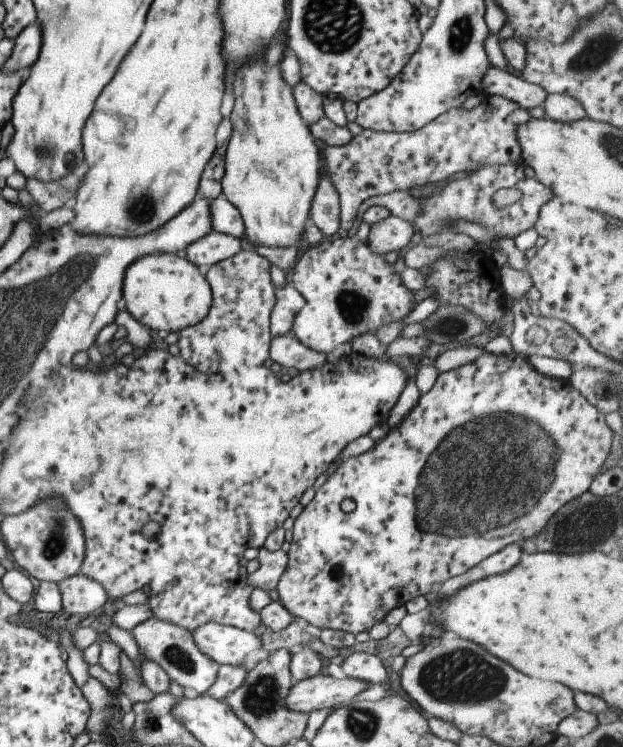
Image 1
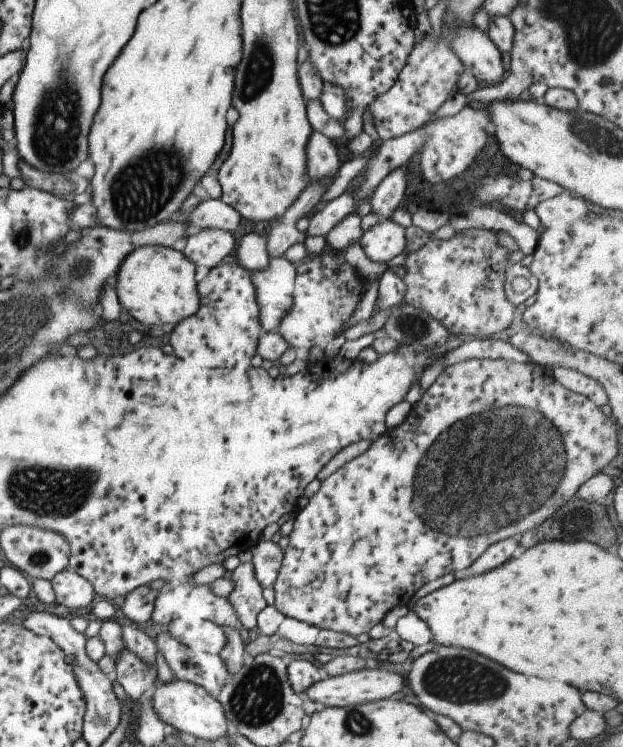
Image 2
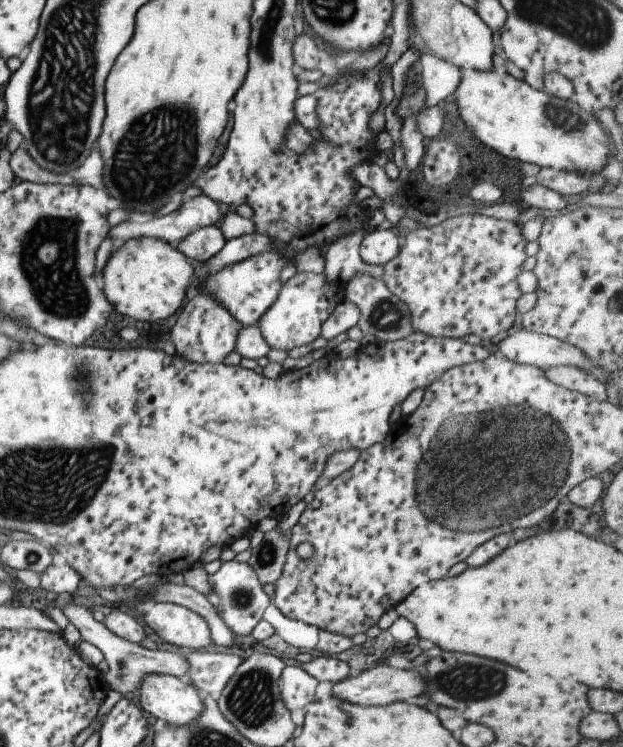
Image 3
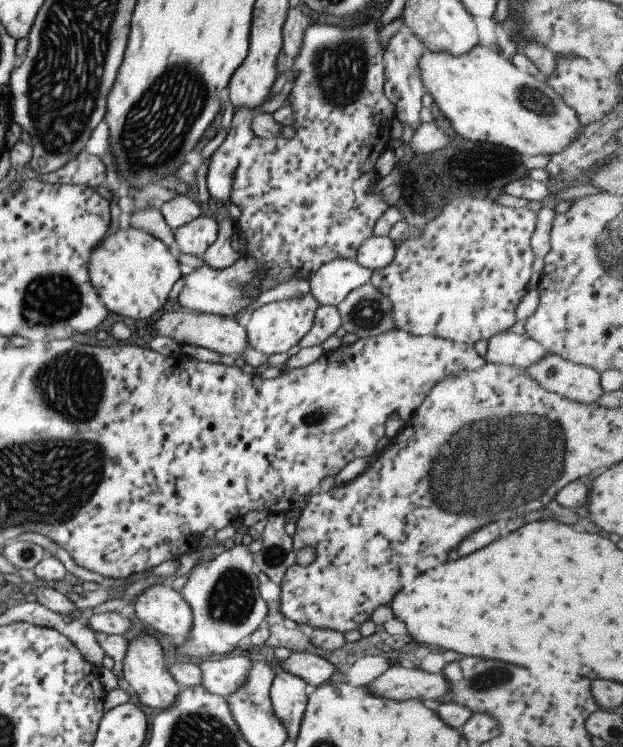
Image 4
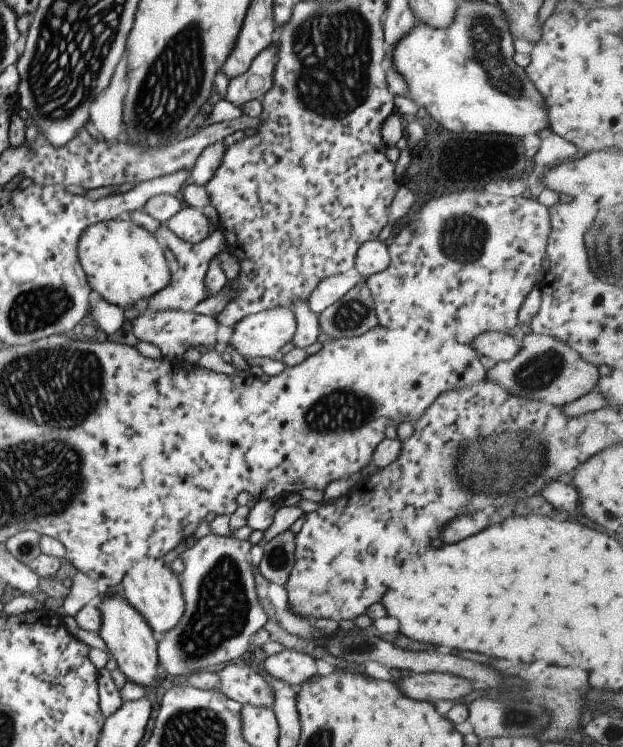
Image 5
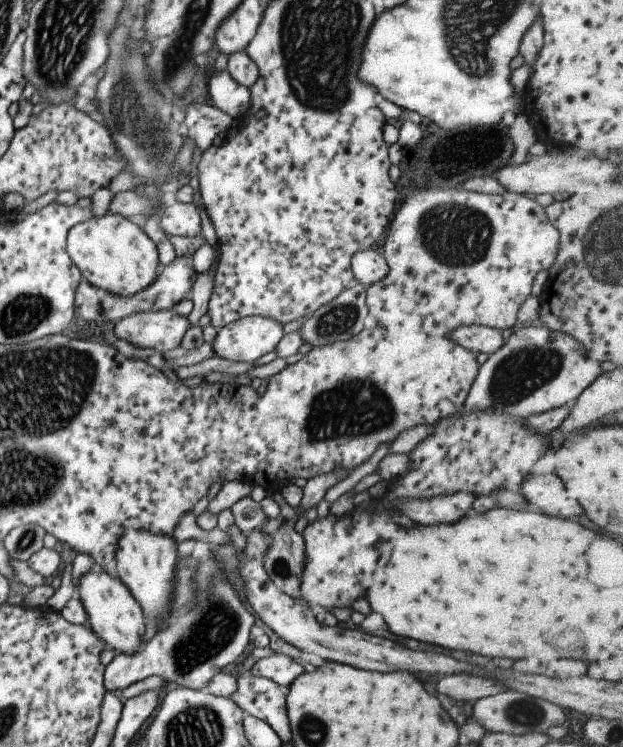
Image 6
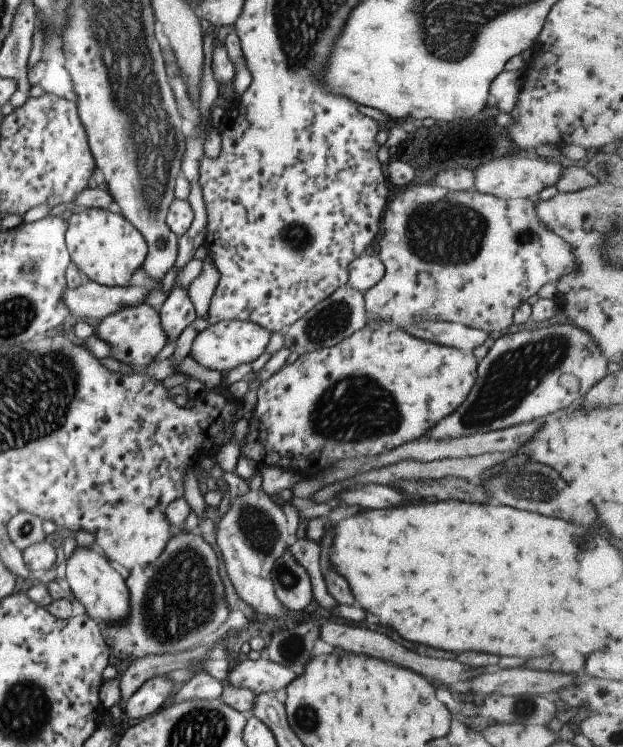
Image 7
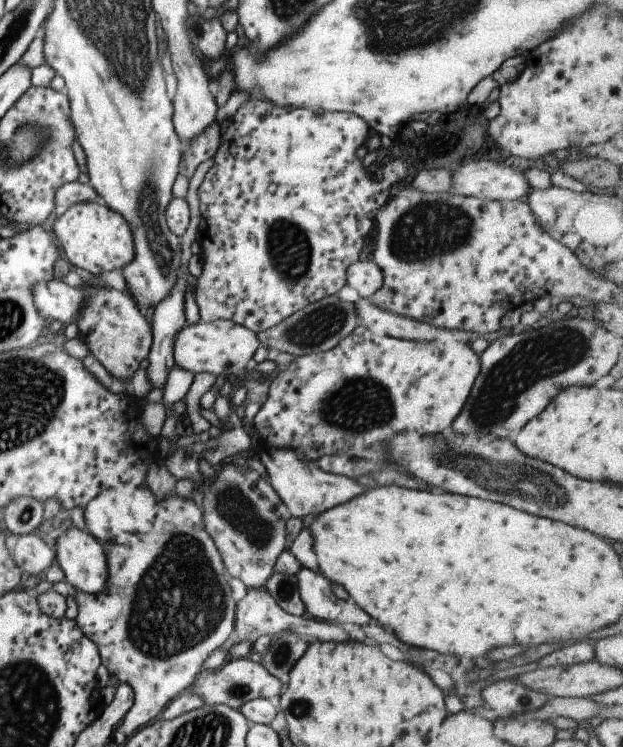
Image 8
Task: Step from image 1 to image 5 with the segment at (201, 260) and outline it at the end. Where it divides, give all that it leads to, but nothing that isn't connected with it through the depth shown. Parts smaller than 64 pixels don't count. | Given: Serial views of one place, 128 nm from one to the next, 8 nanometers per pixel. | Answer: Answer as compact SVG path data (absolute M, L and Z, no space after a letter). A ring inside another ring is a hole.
M186 206L164 223L165 228L179 240L195 244L206 239L211 233L211 226L200 210Z

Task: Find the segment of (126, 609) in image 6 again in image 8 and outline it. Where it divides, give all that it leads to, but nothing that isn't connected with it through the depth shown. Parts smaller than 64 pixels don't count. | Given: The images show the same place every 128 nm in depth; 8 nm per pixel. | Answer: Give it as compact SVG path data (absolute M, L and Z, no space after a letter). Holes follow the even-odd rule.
M75 526L63 530L61 535L55 539L55 564L63 572L63 580L71 584L73 588L89 594L101 594L107 578L107 564L105 564L105 553L102 546L85 529L77 529Z

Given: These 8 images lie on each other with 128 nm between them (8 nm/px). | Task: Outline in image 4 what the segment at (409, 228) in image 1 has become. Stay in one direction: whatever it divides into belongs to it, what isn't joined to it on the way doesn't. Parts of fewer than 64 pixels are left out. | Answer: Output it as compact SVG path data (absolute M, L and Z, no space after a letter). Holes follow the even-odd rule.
M368 236L358 246L355 262L367 270L377 270L387 266L393 258L395 245L385 236Z

